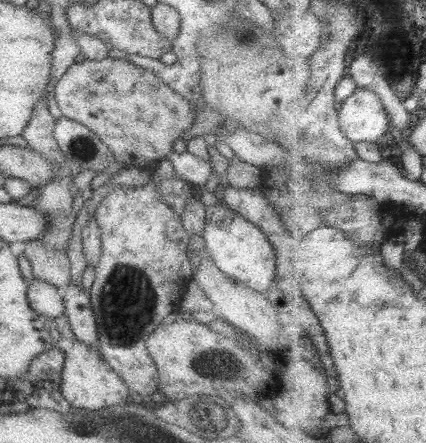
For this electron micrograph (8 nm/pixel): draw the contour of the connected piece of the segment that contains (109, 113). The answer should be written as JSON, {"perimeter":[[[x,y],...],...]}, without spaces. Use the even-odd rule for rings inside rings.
{"perimeter":[[[106,57],[100,60],[88,60],[74,63],[60,77],[54,88],[54,96],[62,116],[69,118],[98,134],[108,145],[116,161],[121,166],[148,168],[154,160],[166,159],[172,152],[174,142],[192,129],[196,120],[196,111],[192,103],[174,92],[154,71],[142,68],[128,59]]]}

